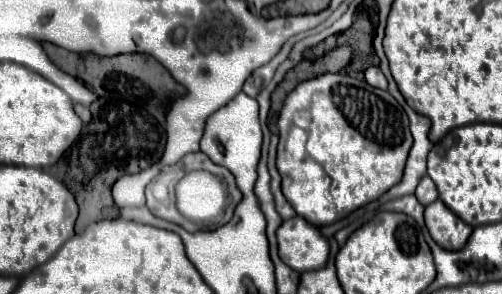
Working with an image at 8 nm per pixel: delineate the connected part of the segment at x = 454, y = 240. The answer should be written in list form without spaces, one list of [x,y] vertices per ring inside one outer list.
[[[439,199],[425,207],[425,223],[433,241],[443,245],[443,249],[463,249],[467,237],[473,231],[467,223],[455,217],[455,213],[451,213],[451,209],[447,209]]]

